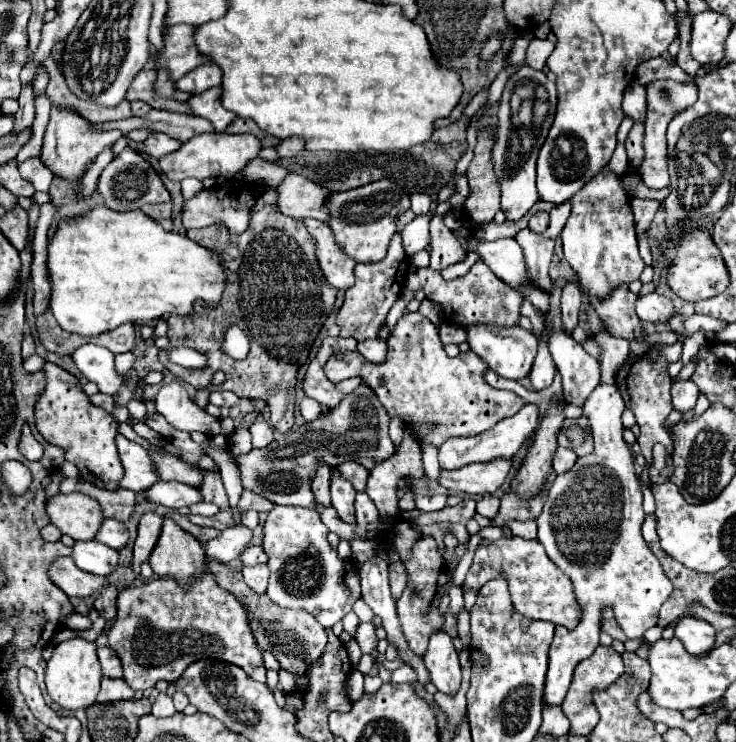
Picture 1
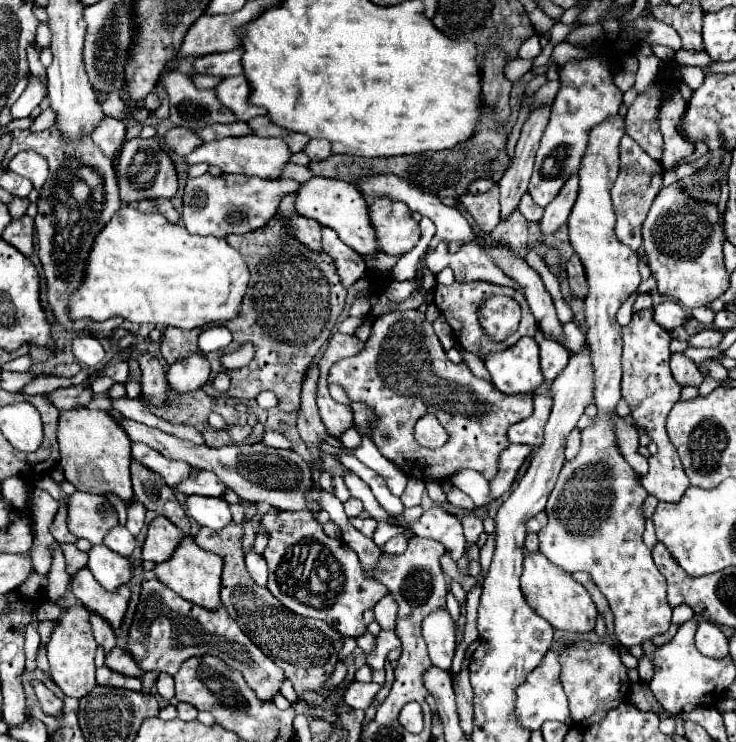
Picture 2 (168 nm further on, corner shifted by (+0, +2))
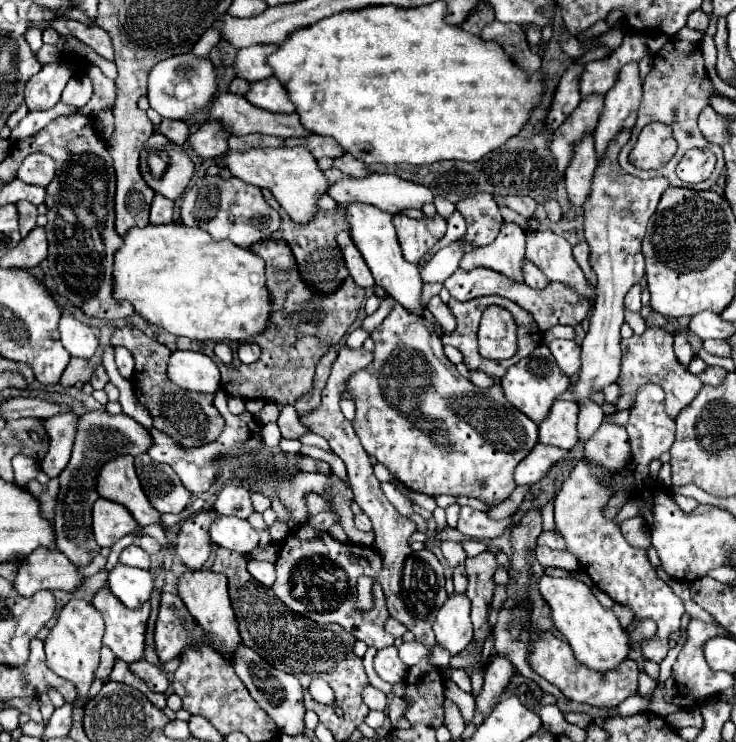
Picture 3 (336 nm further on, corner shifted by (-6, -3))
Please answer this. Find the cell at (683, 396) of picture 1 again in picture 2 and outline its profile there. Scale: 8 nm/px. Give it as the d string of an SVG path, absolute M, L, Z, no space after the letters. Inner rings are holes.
M674 353L672 359L670 359L670 369L672 369L672 375L674 379L686 387L686 385L694 385L694 387L700 387L700 383L704 381L702 373L698 371L698 367L686 359L682 353Z

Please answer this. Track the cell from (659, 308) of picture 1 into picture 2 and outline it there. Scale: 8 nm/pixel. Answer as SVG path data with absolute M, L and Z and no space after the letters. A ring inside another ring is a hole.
M662 301L654 307L654 321L670 331L686 321L686 313L676 301Z

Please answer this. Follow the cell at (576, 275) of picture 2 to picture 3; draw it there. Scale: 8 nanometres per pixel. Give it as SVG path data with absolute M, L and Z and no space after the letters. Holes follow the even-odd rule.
M582 240L582 242L578 242L578 244L574 246L574 260L576 260L576 262L578 262L578 266L582 268L582 272L584 272L586 280L588 280L592 286L596 286L594 270L592 270L592 268L590 268L590 264L588 264L588 254L590 254L590 248L588 248L586 240Z

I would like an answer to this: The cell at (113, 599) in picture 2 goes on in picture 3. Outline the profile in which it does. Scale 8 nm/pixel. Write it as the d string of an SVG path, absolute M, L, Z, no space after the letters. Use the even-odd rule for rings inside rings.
M106 588L96 592L92 604L106 622L104 646L108 646L116 654L116 658L128 664L142 660L146 646L146 624L150 618L150 604L146 602L140 610L130 610Z

